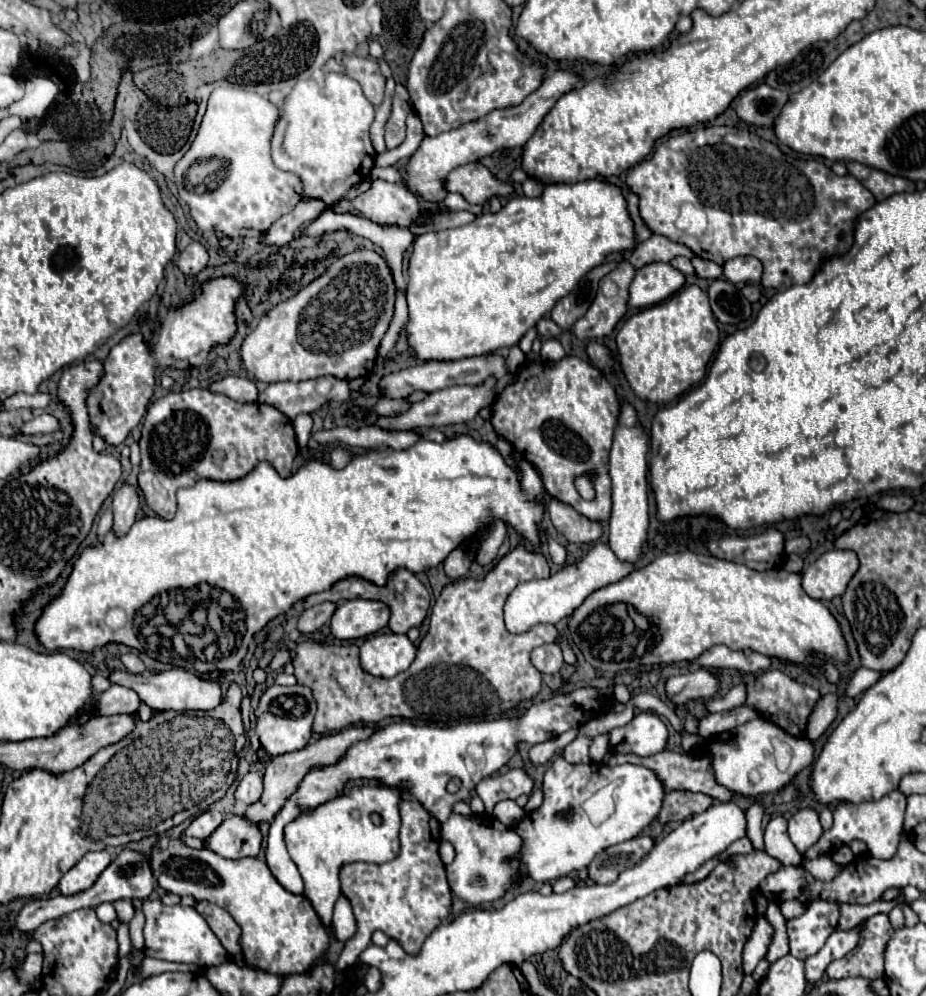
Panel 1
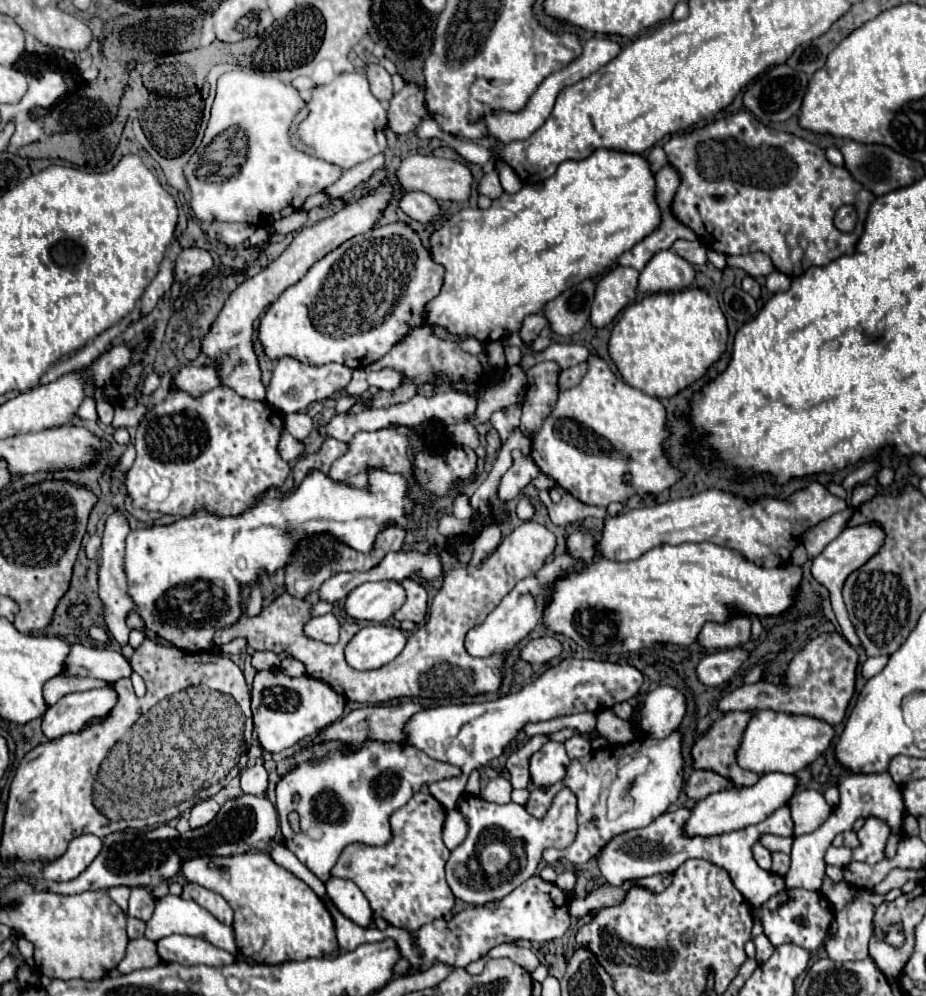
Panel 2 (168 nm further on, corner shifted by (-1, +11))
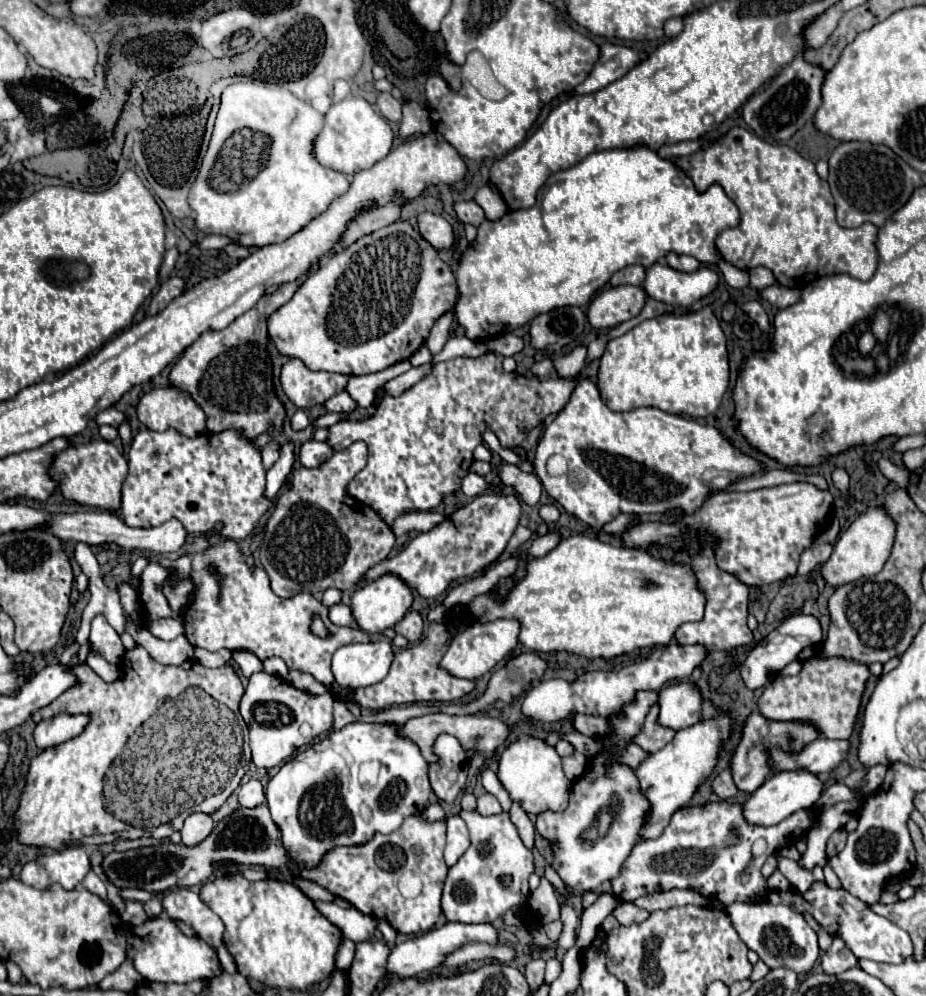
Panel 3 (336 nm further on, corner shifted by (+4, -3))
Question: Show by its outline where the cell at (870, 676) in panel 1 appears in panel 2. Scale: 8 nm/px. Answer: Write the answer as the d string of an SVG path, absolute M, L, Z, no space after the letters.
M885 656L867 658L865 664L863 664L863 668L861 668L861 674L863 674L865 678L871 678L871 676L875 676L879 670L883 670L885 664L887 664L887 658L885 658Z

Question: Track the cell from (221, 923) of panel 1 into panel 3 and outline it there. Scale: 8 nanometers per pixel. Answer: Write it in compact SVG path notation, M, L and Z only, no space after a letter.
M190 888L168 890L162 898L162 906L172 920L180 920L188 924L206 944L214 948L222 946L224 924L220 916L216 916L194 890Z

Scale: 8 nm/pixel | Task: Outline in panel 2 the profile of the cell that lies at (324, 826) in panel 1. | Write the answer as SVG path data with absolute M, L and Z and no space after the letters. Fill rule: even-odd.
M365 742L359 750L333 752L321 762L303 762L293 772L287 772L281 782L277 784L277 812L279 812L279 826L285 840L285 846L325 884L331 878L331 870L341 854L341 850L349 844L367 844L367 846L387 846L393 838L389 816L407 804L413 796L413 782L437 782L445 778L457 778L461 770L457 766L445 762L427 762L427 754L395 744L395 742ZM289 814L299 814L301 830L293 832L289 826Z

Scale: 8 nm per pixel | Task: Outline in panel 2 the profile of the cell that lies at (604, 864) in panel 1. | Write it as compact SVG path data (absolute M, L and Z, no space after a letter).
M681 808L677 812L665 812L663 816L653 820L645 828L629 830L629 832L623 832L611 838L597 856L597 864L599 864L603 878L611 886L619 886L627 878L645 878L645 876L653 876L659 872L673 872L689 858L703 858L703 860L709 860L725 868L731 874L731 880L735 882L737 890L755 908L761 908L769 898L773 898L785 888L783 878L779 874L765 872L763 868L757 866L751 854L751 846L759 840L761 834L793 836L793 822L791 822L791 814L787 808L779 808L769 818L765 818L765 822L747 826L731 834L721 834L715 838L683 838L683 818L687 818L687 814L689 814L687 808Z

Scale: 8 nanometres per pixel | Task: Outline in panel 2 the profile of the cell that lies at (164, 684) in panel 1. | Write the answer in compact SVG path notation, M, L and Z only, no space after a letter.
M75 644L71 646L71 654L67 656L65 674L79 674L101 678L105 682L117 682L121 678L129 678L133 674L133 668L129 660L115 650L99 650Z

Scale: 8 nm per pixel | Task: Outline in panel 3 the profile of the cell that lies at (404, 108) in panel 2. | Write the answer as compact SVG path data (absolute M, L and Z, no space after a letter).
M404 102L404 118L400 122L400 138L412 138L416 134L426 134L432 130L432 122L428 116L428 110L424 106L420 106L418 102Z

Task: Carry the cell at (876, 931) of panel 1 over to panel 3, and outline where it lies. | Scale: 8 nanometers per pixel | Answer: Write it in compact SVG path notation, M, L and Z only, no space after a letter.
M834 938L832 946L822 954L822 968L826 974L842 974L858 964L856 956L842 944L842 940Z

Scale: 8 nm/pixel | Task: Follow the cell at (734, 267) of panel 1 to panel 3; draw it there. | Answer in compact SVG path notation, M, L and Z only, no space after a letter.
M764 266L752 268L752 270L748 270L748 272L750 272L750 286L752 286L754 290L762 290L762 288L766 288L766 286L776 284L774 274L772 274L768 268L764 268Z

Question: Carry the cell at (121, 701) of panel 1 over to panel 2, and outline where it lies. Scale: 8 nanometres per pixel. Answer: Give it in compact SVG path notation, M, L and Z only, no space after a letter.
M111 684L87 692L67 694L55 706L47 708L43 716L43 732L49 740L61 738L69 732L79 732L91 718L103 718L117 704L117 692Z

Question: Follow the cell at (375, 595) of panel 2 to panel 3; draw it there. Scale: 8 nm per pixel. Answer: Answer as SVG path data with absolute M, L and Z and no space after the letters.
M382 574L376 580L364 582L364 586L360 586L354 596L352 596L352 614L358 622L358 626L368 632L384 632L386 628L392 628L398 620L402 620L406 616L406 612L412 608L414 602L414 592L412 588L396 574Z

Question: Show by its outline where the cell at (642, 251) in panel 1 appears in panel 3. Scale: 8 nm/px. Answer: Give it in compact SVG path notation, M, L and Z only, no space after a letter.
M626 266L624 270L616 272L610 278L610 286L620 286L620 284L642 284L644 282L644 268L642 266Z

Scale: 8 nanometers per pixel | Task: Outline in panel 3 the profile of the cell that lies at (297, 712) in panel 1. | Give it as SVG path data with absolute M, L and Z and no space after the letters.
M266 672L252 674L240 702L240 714L250 730L252 762L258 768L272 768L290 760L300 746L310 744L316 736L332 728L332 704L334 698L330 694L314 696Z

